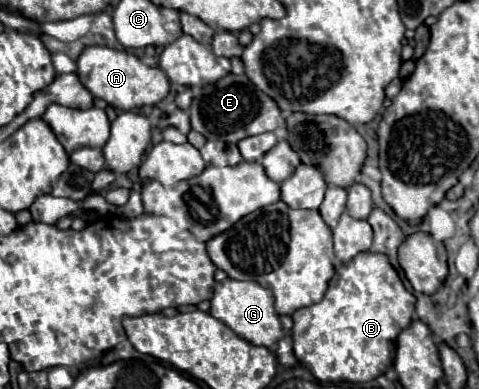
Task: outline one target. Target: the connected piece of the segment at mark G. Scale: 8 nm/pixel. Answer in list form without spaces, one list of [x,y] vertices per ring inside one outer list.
[[[224,279],[216,283],[214,295],[210,299],[210,315],[226,323],[236,335],[242,339],[262,345],[262,347],[272,347],[278,343],[284,333],[280,325],[280,317],[274,311],[274,295],[270,289],[254,283],[254,281],[236,281],[236,279]]]

